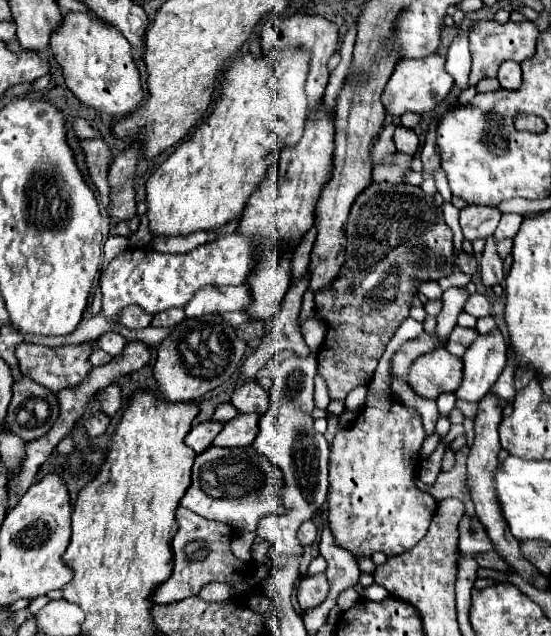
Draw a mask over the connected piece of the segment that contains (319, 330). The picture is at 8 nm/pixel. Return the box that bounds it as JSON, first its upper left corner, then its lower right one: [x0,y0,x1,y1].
[302,317,326,353]

